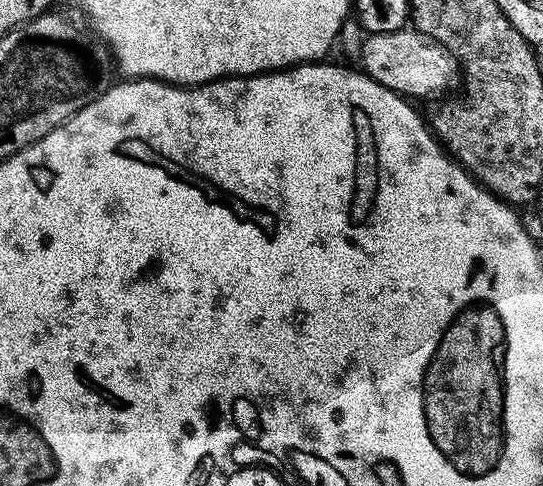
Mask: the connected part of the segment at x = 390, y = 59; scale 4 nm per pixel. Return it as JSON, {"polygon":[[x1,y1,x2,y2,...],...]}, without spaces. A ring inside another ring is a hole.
{"polygon":[[417,30,375,32,365,37,362,44,361,71,371,76,380,86,397,92,403,98,438,96,460,84,460,65,446,47,428,39]]}

